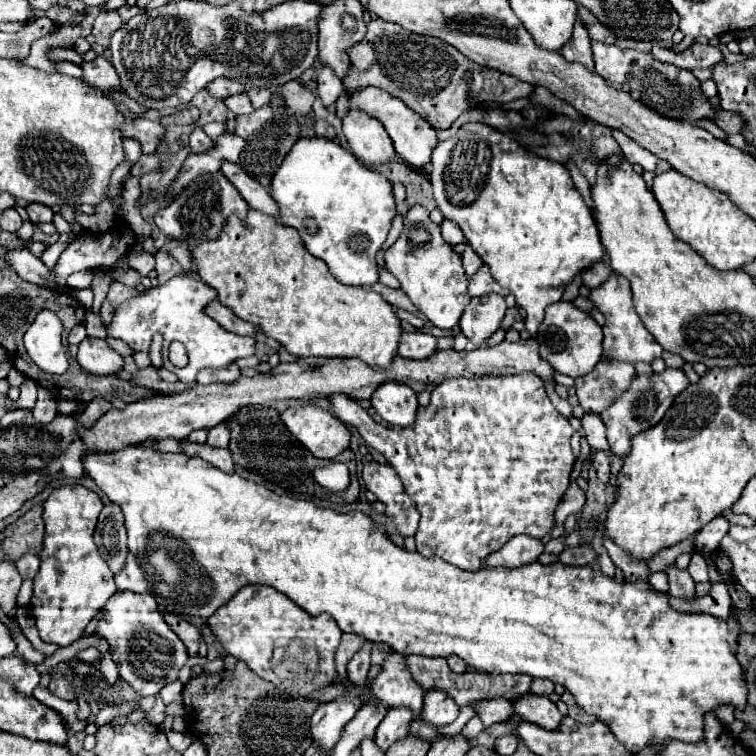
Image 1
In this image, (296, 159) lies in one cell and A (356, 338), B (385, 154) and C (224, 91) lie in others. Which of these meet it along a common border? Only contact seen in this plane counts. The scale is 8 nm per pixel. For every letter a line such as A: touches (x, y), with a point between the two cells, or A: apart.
A: touches (320, 258)
B: touches (361, 161)
C: apart

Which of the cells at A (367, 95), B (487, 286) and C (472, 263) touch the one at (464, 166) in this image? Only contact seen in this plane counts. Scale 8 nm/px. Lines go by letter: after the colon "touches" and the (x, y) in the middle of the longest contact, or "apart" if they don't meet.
A: touches (431, 154)
B: touches (494, 278)
C: touches (476, 253)

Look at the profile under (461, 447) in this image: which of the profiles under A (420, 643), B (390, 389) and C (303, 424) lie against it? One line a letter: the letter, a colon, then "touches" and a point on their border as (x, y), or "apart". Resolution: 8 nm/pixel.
A: touches (448, 562)
B: touches (402, 426)
C: touches (338, 418)

